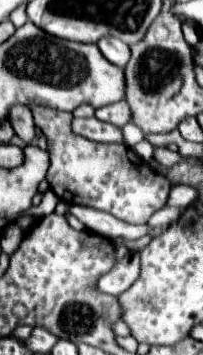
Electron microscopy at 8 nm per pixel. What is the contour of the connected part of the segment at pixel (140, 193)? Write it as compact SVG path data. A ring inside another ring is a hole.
M30 108L34 124L46 134L50 148L48 182L52 190L65 195L66 200L82 200L84 206L106 211L124 222L148 222L160 210L170 194L170 182L154 172L148 162L134 156L126 144L98 144L74 136L70 130L70 112L56 108Z

